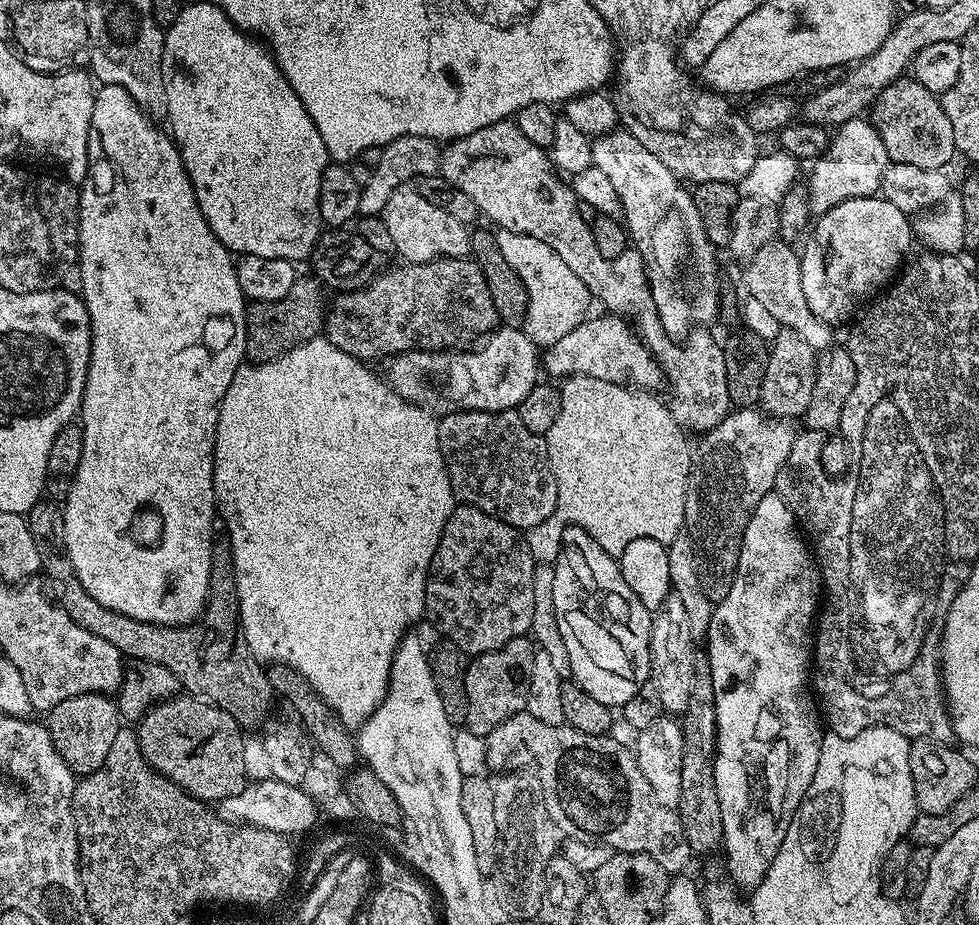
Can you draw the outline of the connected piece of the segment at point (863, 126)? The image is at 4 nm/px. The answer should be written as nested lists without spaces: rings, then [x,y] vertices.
[[[857,118],[847,120],[844,124],[839,125],[831,133],[828,149],[811,165],[811,168],[813,167],[812,178],[807,180],[806,184],[813,213],[823,214],[847,200],[877,195],[880,191],[882,174],[888,169],[889,163],[886,146],[882,146],[882,138],[878,138],[878,130],[872,124],[871,119]]]

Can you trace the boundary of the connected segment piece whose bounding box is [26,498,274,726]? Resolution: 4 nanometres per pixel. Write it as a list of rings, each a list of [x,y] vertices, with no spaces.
[[[48,498],[41,499],[27,512],[26,519],[30,526],[30,538],[34,538],[34,546],[38,546],[42,576],[45,576],[43,579],[56,603],[66,610],[66,614],[70,614],[70,618],[74,618],[78,626],[110,642],[110,646],[117,648],[121,657],[129,661],[149,660],[158,666],[166,666],[166,670],[178,678],[185,693],[206,698],[208,703],[218,705],[241,726],[259,725],[269,715],[268,703],[274,699],[274,691],[268,681],[268,673],[261,661],[252,655],[248,644],[240,644],[240,640],[236,640],[236,627],[240,625],[240,599],[236,593],[232,547],[228,545],[227,539],[217,539],[212,545],[208,599],[202,618],[179,626],[148,624],[144,620],[118,614],[86,594],[82,582],[78,582],[78,574],[74,574],[70,558],[62,551],[64,510],[59,503]]]

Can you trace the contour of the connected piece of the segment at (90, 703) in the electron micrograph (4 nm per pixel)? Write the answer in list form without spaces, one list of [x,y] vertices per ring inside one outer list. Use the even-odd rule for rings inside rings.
[[[98,692],[66,698],[66,702],[58,702],[58,706],[54,706],[46,716],[52,745],[58,750],[62,762],[66,762],[66,766],[77,777],[94,774],[94,770],[106,762],[106,754],[110,754],[110,745],[121,726],[122,717],[116,709],[115,699]]]

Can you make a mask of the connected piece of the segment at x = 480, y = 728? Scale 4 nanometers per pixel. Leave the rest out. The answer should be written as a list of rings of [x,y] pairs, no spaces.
[[[527,635],[510,638],[506,646],[483,652],[478,656],[478,664],[468,666],[466,670],[466,718],[463,727],[470,734],[486,737],[494,726],[502,725],[506,718],[525,711],[528,707],[528,692],[524,684],[530,684],[530,666],[534,666],[534,654],[537,649]]]

